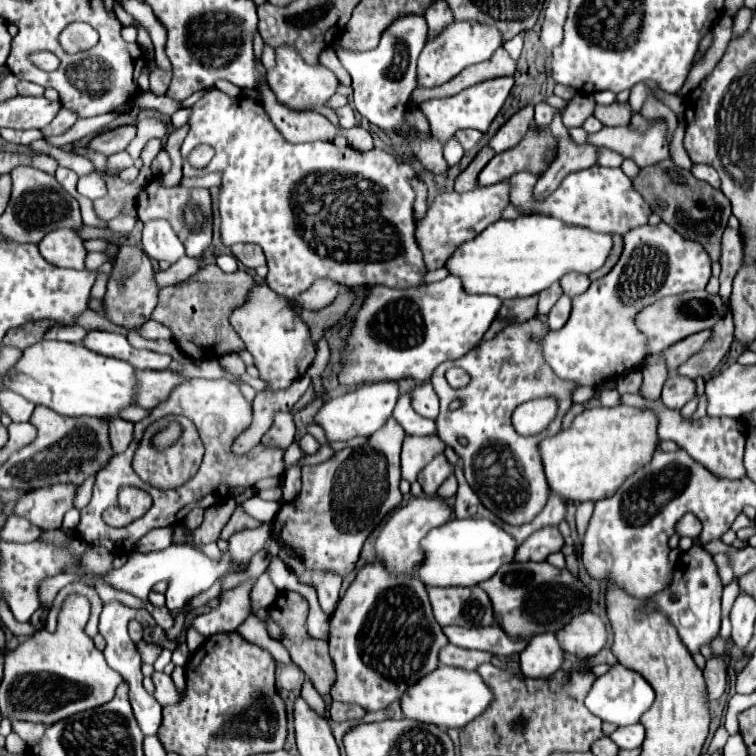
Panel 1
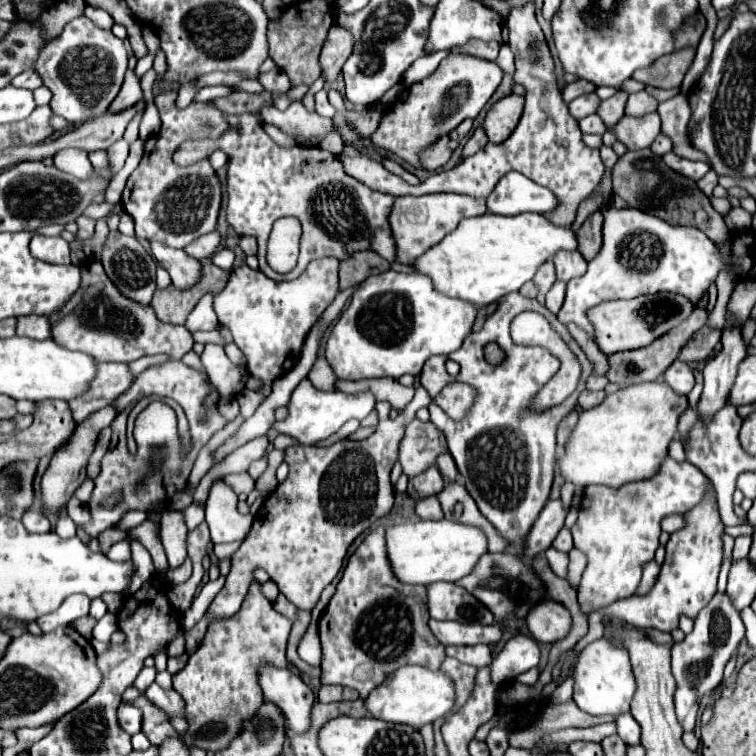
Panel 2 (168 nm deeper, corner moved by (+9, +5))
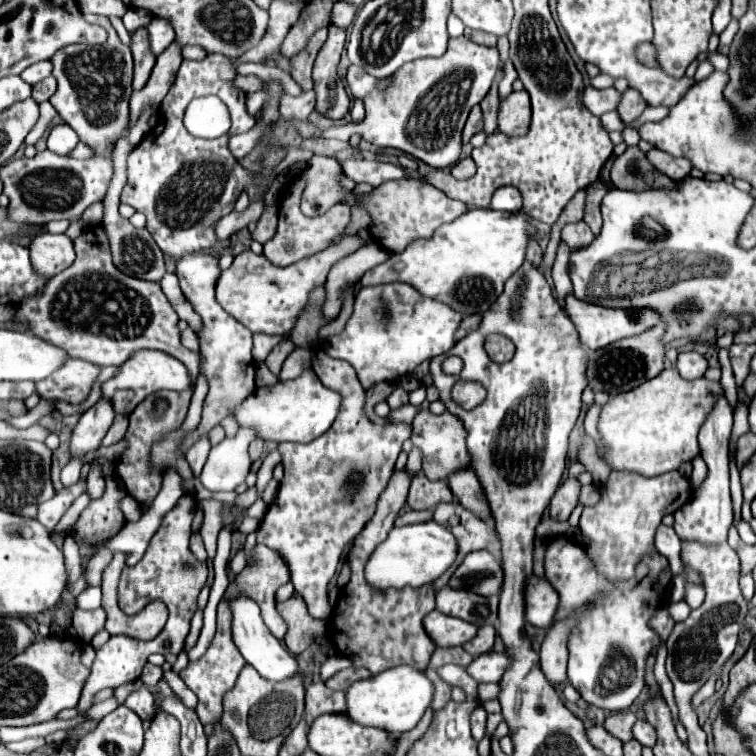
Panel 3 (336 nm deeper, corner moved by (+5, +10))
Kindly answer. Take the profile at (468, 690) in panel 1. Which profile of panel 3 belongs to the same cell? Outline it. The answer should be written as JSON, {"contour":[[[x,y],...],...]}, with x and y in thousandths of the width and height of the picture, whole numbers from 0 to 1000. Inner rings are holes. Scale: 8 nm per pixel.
{"contour":[[[525,881],[504,892],[496,892],[485,899],[467,902],[459,910],[456,944],[478,960],[491,960],[512,966],[517,971],[530,971],[552,960],[560,942],[570,934],[570,921],[573,921],[573,905],[565,899],[560,889],[538,881]]]}

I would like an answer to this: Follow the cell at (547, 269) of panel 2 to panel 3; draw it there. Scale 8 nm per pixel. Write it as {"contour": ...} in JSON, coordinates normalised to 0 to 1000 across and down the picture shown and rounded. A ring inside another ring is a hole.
{"contour":[[[702,317],[702,320],[697,323],[694,341],[697,341],[702,349],[708,349],[708,352],[713,352],[713,349],[716,349],[716,344],[718,344],[718,333],[716,333],[716,325],[713,325],[713,320],[710,320],[710,317]]]}

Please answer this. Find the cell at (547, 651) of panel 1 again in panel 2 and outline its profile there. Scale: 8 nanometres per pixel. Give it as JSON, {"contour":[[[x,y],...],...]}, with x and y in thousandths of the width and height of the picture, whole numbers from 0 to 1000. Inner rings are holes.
{"contour":[[[697,840],[676,843],[665,861],[649,877],[649,893],[655,903],[676,901],[679,896],[713,880],[716,858],[713,851]]]}

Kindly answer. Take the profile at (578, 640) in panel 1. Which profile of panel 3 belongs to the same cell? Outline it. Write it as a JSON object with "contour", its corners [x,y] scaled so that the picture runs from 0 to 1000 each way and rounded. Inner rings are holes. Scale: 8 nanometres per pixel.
{"contour":[[[705,759],[694,772],[694,820],[705,828],[726,831],[737,799],[739,788],[734,778],[724,767]]]}

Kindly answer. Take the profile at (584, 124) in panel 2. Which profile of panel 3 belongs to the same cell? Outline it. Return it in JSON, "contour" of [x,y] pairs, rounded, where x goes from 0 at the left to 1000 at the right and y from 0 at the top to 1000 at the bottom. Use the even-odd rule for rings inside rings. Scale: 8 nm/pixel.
{"contour":[[[803,148],[803,151],[798,151],[795,153],[795,161],[798,161],[798,167],[808,175],[808,172],[824,172],[827,169],[827,164],[821,161],[821,156],[819,156],[819,151],[816,148]]]}

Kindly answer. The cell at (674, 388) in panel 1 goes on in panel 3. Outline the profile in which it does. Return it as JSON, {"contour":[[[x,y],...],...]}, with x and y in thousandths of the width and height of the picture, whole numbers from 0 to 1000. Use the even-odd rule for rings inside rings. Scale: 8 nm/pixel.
{"contour":[[[911,463],[911,466],[901,466],[898,474],[896,474],[896,489],[903,500],[909,503],[919,503],[919,500],[927,500],[935,489],[935,474],[919,463]]]}

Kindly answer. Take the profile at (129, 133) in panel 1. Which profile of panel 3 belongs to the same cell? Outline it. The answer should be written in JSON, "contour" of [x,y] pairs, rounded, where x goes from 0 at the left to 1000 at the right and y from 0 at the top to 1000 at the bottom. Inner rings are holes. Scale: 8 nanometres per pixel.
{"contour":[[[184,37],[181,42],[173,45],[173,58],[171,58],[173,69],[176,69],[176,79],[179,79],[179,103],[176,103],[176,116],[184,119],[194,111],[200,93],[205,87],[205,74],[200,69],[200,58],[197,58],[197,45],[194,37]]]}

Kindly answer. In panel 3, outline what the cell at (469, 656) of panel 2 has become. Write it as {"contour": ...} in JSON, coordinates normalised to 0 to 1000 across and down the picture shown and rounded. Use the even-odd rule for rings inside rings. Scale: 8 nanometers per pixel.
{"contour":[[[639,828],[639,831],[631,833],[628,844],[623,844],[620,849],[612,852],[612,857],[623,868],[636,868],[636,865],[642,865],[652,857],[652,847],[655,847],[655,831],[652,828]]]}

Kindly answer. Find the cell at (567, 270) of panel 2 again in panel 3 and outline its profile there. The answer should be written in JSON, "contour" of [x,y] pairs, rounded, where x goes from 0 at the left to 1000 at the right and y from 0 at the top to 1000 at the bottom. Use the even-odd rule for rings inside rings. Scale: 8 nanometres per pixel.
{"contour":[[[771,291],[769,294],[761,294],[761,296],[750,296],[745,302],[745,307],[742,307],[742,317],[750,320],[753,331],[776,325],[776,323],[782,323],[784,315],[787,315],[787,310],[782,307],[782,302]]]}

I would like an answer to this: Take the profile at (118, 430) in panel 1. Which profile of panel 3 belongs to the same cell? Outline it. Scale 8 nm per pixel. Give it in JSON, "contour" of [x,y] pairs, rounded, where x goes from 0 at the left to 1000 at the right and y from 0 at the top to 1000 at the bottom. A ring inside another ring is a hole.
{"contour":[[[120,619],[118,630],[115,630],[115,653],[118,653],[118,659],[126,661],[126,659],[136,656],[136,651],[139,651],[139,632],[136,632],[131,619]]]}

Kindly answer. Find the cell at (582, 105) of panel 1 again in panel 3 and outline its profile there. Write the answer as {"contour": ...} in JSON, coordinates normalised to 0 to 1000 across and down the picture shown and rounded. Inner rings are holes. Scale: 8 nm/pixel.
{"contour":[[[784,114],[774,116],[771,122],[771,138],[776,138],[776,143],[787,151],[795,153],[800,148],[808,148],[819,140],[821,132],[821,122],[816,122],[813,116],[800,116],[800,119],[790,119]]]}

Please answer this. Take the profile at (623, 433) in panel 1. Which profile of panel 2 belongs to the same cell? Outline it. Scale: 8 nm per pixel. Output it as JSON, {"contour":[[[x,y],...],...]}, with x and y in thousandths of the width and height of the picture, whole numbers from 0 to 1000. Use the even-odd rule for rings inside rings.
{"contour":[[[877,504],[843,507],[843,509],[835,509],[803,522],[795,536],[769,544],[766,557],[747,586],[747,599],[737,607],[745,636],[758,639],[763,644],[776,644],[776,642],[821,644],[829,636],[861,631],[861,626],[872,620],[872,610],[882,604],[885,583],[896,578],[896,554],[906,538],[909,538],[909,525],[898,525]]]}

